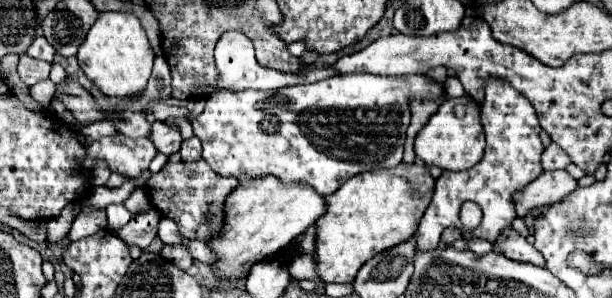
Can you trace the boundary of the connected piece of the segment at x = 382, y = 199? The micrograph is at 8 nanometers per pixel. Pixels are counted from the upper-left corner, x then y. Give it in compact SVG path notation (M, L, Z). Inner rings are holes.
M401 162L397 168L389 170L373 170L373 172L361 172L353 178L349 178L337 192L327 196L327 212L317 222L317 272L319 276L329 282L353 282L359 268L373 258L377 252L393 248L409 238L419 228L419 222L431 202L435 188L435 180L429 174L427 166L421 162L405 164Z

